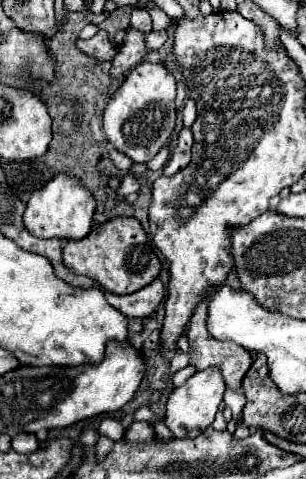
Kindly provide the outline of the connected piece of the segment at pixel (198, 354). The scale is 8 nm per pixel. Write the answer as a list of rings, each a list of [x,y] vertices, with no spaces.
[[[202,301],[190,323],[188,323],[188,339],[190,339],[190,365],[196,365],[198,369],[206,369],[212,365],[218,365],[222,369],[226,387],[238,389],[242,385],[242,379],[246,371],[252,365],[252,353],[236,343],[226,343],[214,339],[206,329],[208,319],[208,303]]]

